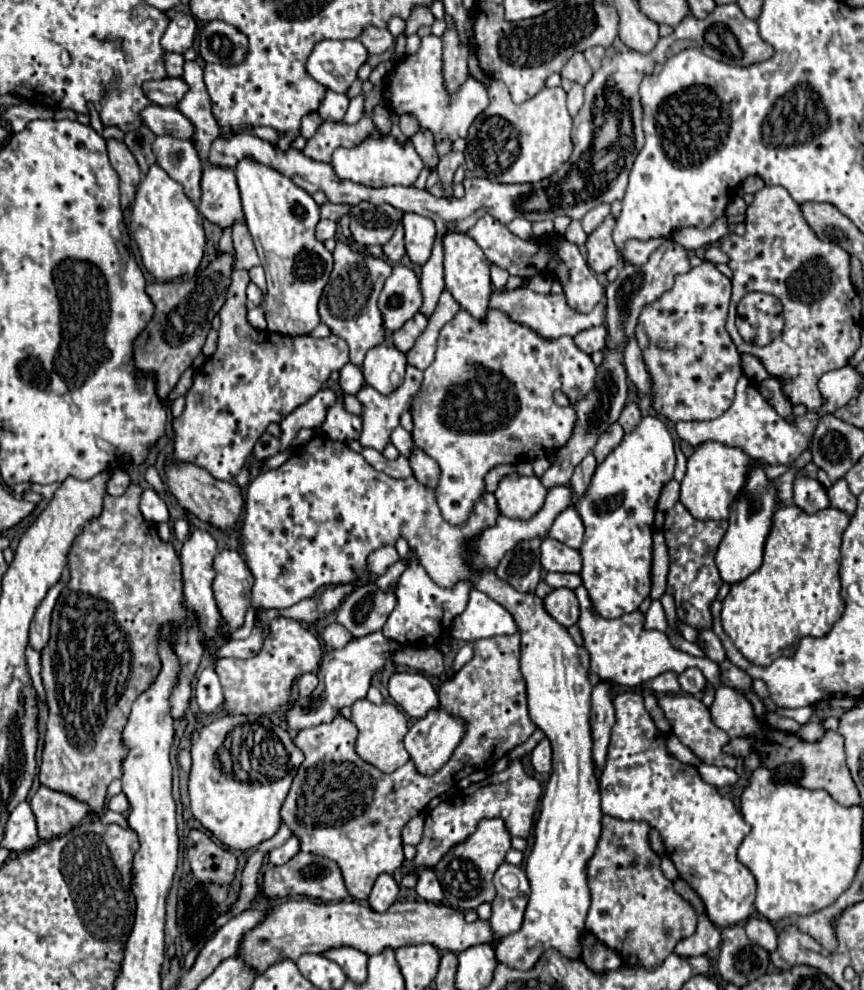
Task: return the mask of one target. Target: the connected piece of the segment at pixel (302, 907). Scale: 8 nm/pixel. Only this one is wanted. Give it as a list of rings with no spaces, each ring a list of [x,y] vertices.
[[[309,899],[301,901],[283,901],[271,909],[271,913],[263,919],[259,927],[249,931],[239,947],[239,955],[263,973],[267,967],[291,959],[297,961],[305,953],[323,953],[331,947],[349,945],[367,955],[381,953],[385,947],[399,949],[403,945],[419,945],[429,943],[441,951],[461,953],[471,945],[493,943],[495,935],[491,931],[489,921],[477,919],[475,923],[467,923],[463,911],[431,901],[395,901],[387,911],[377,913],[371,911],[369,905],[357,903],[353,899],[343,899],[337,903],[313,903]]]

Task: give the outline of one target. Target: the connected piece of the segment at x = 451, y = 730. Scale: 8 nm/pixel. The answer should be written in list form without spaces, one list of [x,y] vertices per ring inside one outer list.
[[[437,707],[411,725],[409,733],[405,735],[405,749],[409,751],[417,769],[425,775],[431,775],[447,763],[447,759],[451,757],[453,749],[459,745],[463,735],[465,735],[463,719],[459,719],[457,715],[451,715],[449,711],[443,711],[443,707]]]

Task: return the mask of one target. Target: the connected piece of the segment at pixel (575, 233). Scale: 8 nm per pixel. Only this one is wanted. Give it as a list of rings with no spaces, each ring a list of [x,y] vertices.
[[[571,221],[569,229],[567,229],[567,233],[565,233],[565,239],[571,241],[571,243],[575,243],[575,245],[579,245],[579,247],[585,243],[587,235],[585,235],[585,231],[581,229],[581,223],[579,223],[579,221]]]

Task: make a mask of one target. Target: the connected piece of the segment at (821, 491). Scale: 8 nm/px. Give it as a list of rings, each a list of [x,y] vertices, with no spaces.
[[[801,475],[795,477],[793,501],[805,513],[817,513],[817,511],[829,507],[825,487],[815,477],[801,477]]]

